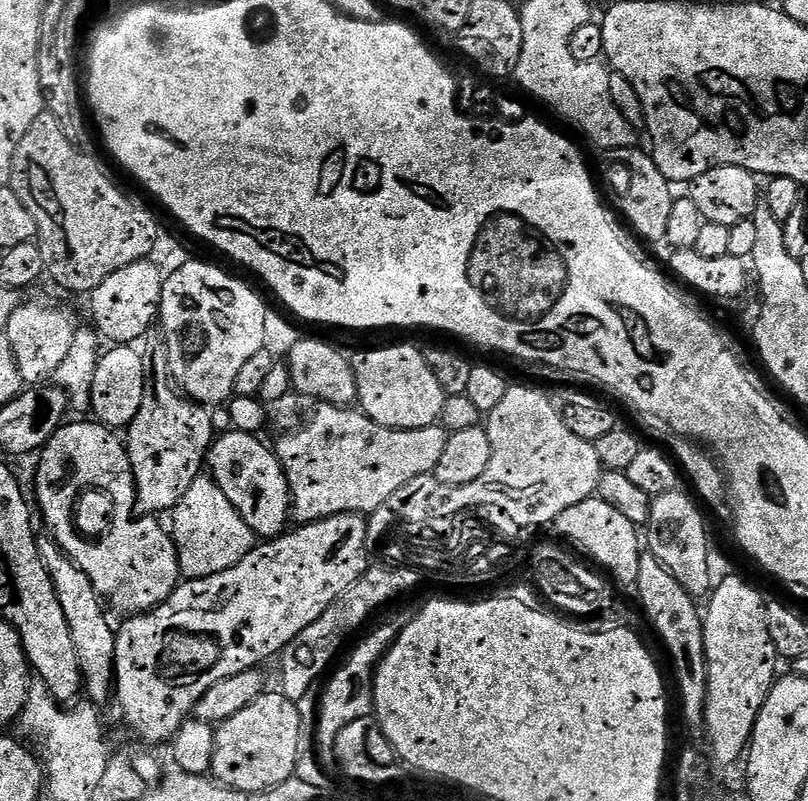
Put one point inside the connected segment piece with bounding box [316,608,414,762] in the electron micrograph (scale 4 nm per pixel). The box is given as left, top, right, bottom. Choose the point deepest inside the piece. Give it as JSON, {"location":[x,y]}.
{"location":[349,695]}

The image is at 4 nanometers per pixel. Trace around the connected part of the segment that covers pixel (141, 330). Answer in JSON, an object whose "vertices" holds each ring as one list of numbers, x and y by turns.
{"vertices":[[151,259,139,260,130,266,122,266,122,270,114,270,106,282,99,284,90,294,92,300,92,320,95,331,105,341,116,346,132,346,147,334,157,323,162,302,165,273,152,264]]}

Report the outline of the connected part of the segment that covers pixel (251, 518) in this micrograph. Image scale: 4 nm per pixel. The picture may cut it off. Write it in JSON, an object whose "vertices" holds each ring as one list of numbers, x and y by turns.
{"vertices":[[229,431,213,439,206,461,207,471,257,537,275,538,289,527,292,516,292,495,280,460,269,445,267,448,259,440,259,435]]}

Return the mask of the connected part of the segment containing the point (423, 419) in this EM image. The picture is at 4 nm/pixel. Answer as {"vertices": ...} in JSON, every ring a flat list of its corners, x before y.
{"vertices":[[412,344,372,348,361,354,354,367,359,411,366,413,374,422,387,428,418,430,439,421,445,394,421,349]]}

